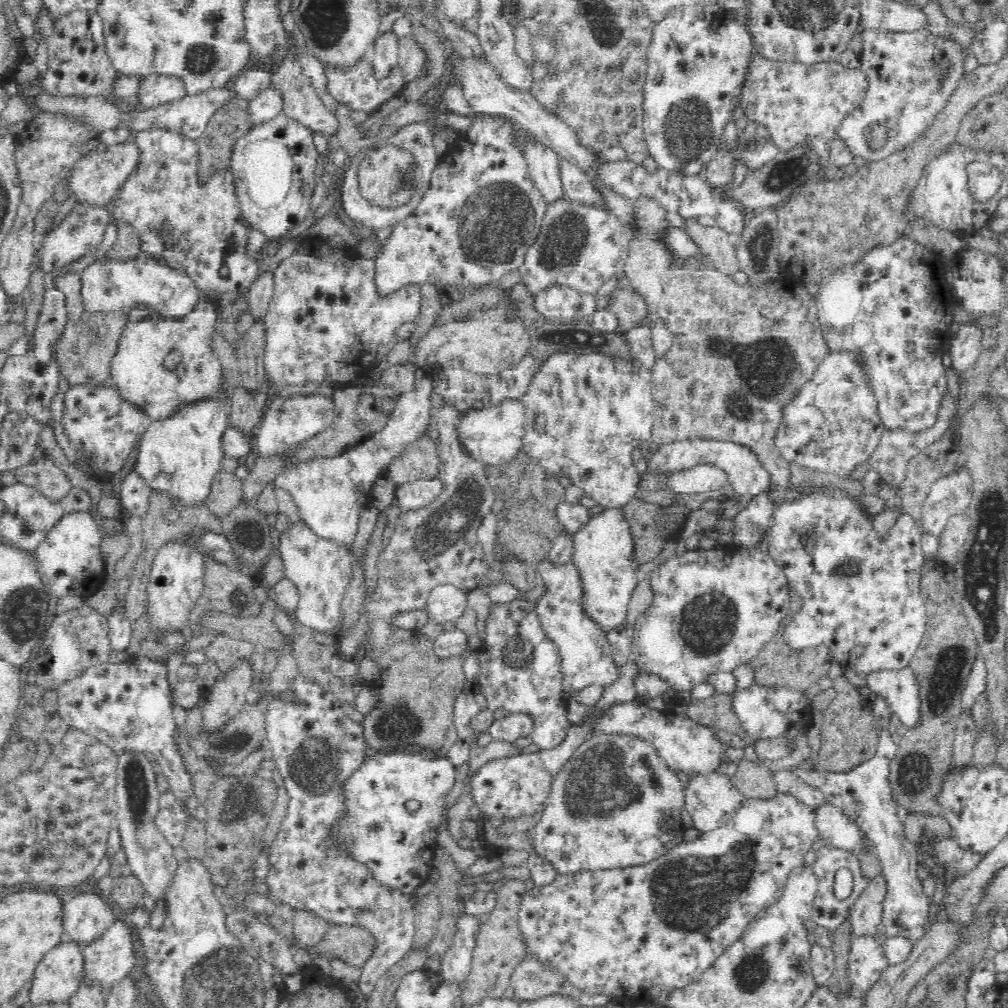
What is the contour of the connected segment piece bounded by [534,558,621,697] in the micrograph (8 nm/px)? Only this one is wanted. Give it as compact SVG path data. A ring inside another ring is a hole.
M548 558L535 562L538 579L544 581L547 591L534 605L542 629L559 650L561 659L562 686L566 695L572 697L580 688L598 685L606 688L613 685L621 676L620 670L612 659L611 647L606 638L607 632L595 625L580 606L580 595L583 594L578 580L578 569L571 562L554 566Z

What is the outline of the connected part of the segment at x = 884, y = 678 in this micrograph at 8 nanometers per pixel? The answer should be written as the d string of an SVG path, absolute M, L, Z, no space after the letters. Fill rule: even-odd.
M909 667L871 671L864 678L872 692L886 699L905 728L918 724L920 695L918 695L916 677Z

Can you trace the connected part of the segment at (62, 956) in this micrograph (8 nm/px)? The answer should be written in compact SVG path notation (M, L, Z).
M63 941L49 950L34 970L28 1003L57 1005L66 1003L82 983L82 953L72 941Z

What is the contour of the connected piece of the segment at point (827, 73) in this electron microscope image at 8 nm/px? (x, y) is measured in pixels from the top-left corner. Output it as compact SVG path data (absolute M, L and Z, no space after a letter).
M755 52L744 76L739 114L746 116L748 122L757 123L762 136L770 140L780 152L811 148L819 158L828 158L831 142L838 135L844 118L859 106L866 96L867 88L866 73L858 66L850 69L836 61L810 64L790 62L784 59L768 59Z

